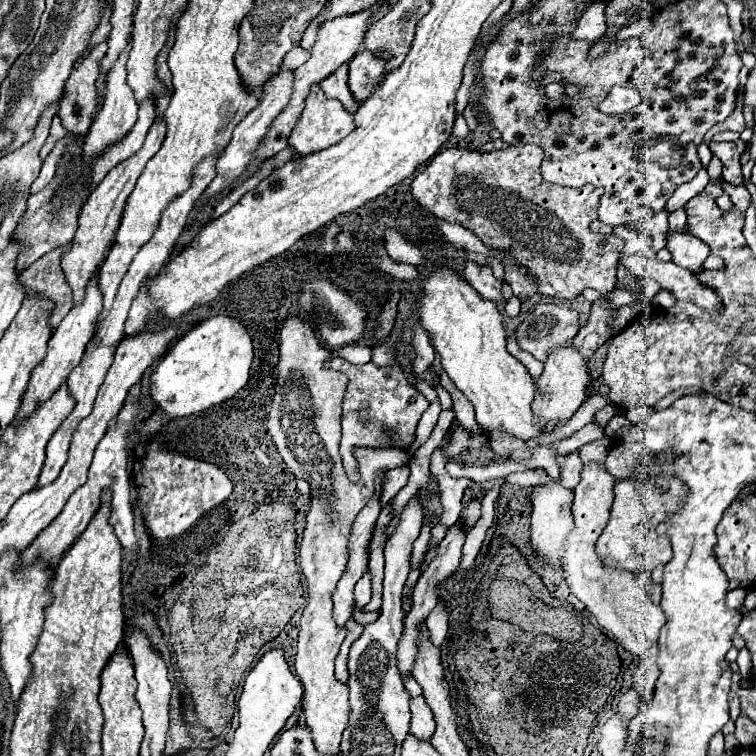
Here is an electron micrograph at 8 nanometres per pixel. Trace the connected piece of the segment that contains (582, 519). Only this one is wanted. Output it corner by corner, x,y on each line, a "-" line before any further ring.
591,461
583,465
581,481
575,487
575,501
573,501
573,517
575,517
575,529
571,531
567,545
565,545
565,569
567,569
567,585
571,593
595,615
597,623
615,635
615,639
631,653
639,657
639,667
633,675
633,681
637,685
637,691
643,701
649,701
653,697
655,681
659,677
657,671
657,659
659,655
658,638
661,627
666,622
666,617
658,605
654,606
653,615
637,603
633,595
635,589
635,577
627,571
609,569
597,559
595,553
595,541
599,539
601,531
605,529
609,521
609,511
613,503
613,485
617,479
605,471
603,463

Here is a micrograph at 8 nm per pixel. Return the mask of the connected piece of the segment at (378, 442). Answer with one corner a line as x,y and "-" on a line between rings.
333,355
327,361
327,367
339,369
349,377
347,395
343,401
343,415
341,415
341,457
345,463
345,471
349,473
349,479
359,481
359,467
357,459
353,455
353,449
357,447
369,447
369,449
387,449
396,447
404,449
415,441
415,429
423,415
423,411
429,407
429,401
425,395
421,395
405,377
401,365
393,367
379,367
373,361
365,365
351,365
343,357

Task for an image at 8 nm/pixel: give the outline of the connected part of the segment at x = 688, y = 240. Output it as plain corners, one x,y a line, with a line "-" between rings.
667,231
667,245
665,249
671,253
673,257
673,263
675,265
681,265
685,269
689,269
691,273
699,273
701,271
701,263
707,259
709,255
709,247
693,237
691,233
687,231

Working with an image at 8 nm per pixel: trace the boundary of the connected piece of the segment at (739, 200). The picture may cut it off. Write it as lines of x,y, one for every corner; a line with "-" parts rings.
725,183
723,189
725,189
725,193
731,197
731,201
733,201
733,211
745,211
745,209
749,207
751,195
749,195
749,191
747,191
743,185
733,187
733,185

